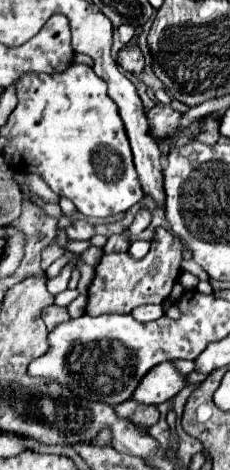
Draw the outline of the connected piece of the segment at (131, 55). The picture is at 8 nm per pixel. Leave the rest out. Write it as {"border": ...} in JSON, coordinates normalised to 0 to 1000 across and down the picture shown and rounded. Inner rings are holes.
{"border":[[[539,98],[539,106],[513,115],[513,136],[548,149],[548,153],[583,153],[609,157],[626,145],[626,123],[617,111],[591,98]]]}

